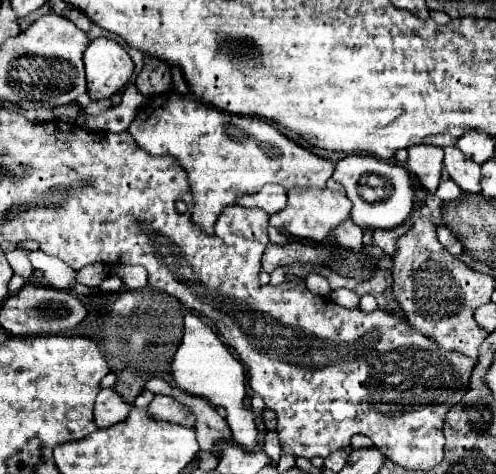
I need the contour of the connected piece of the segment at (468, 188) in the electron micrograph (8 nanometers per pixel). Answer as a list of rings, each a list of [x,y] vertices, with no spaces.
[[[458,147],[444,149],[444,167],[450,179],[466,193],[480,193],[480,165],[464,157]]]

